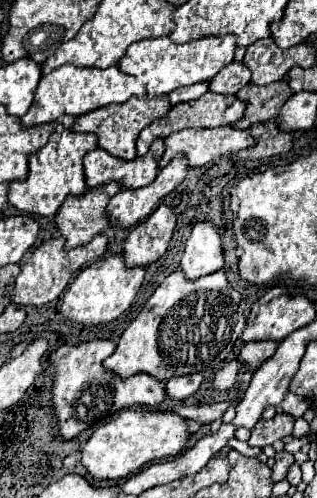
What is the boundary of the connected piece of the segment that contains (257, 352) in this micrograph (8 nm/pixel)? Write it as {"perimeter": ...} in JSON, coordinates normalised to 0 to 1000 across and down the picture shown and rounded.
{"perimeter":[[[811,685],[811,689],[773,689],[767,701],[748,713],[748,725],[773,737],[798,737],[811,741],[842,717],[855,717],[874,701],[868,685]]]}

